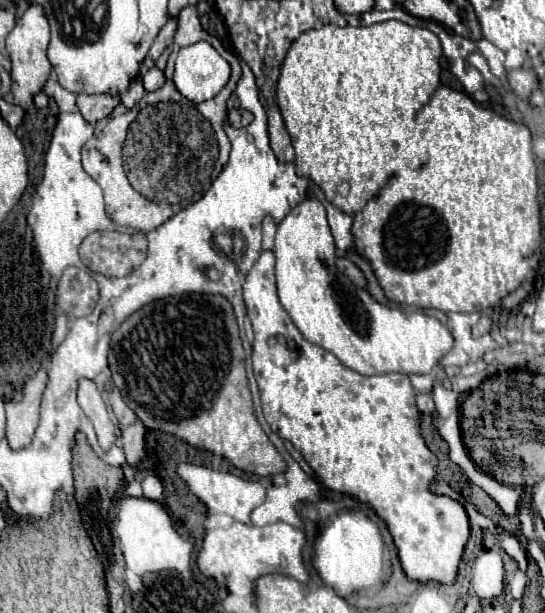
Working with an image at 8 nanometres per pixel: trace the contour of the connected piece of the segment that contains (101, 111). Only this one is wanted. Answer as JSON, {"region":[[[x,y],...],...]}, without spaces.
{"region":[[[81,93],[77,97],[79,111],[87,123],[97,123],[99,119],[105,119],[111,115],[111,111],[119,105],[119,97],[111,93],[101,93],[101,95],[85,95]]]}

